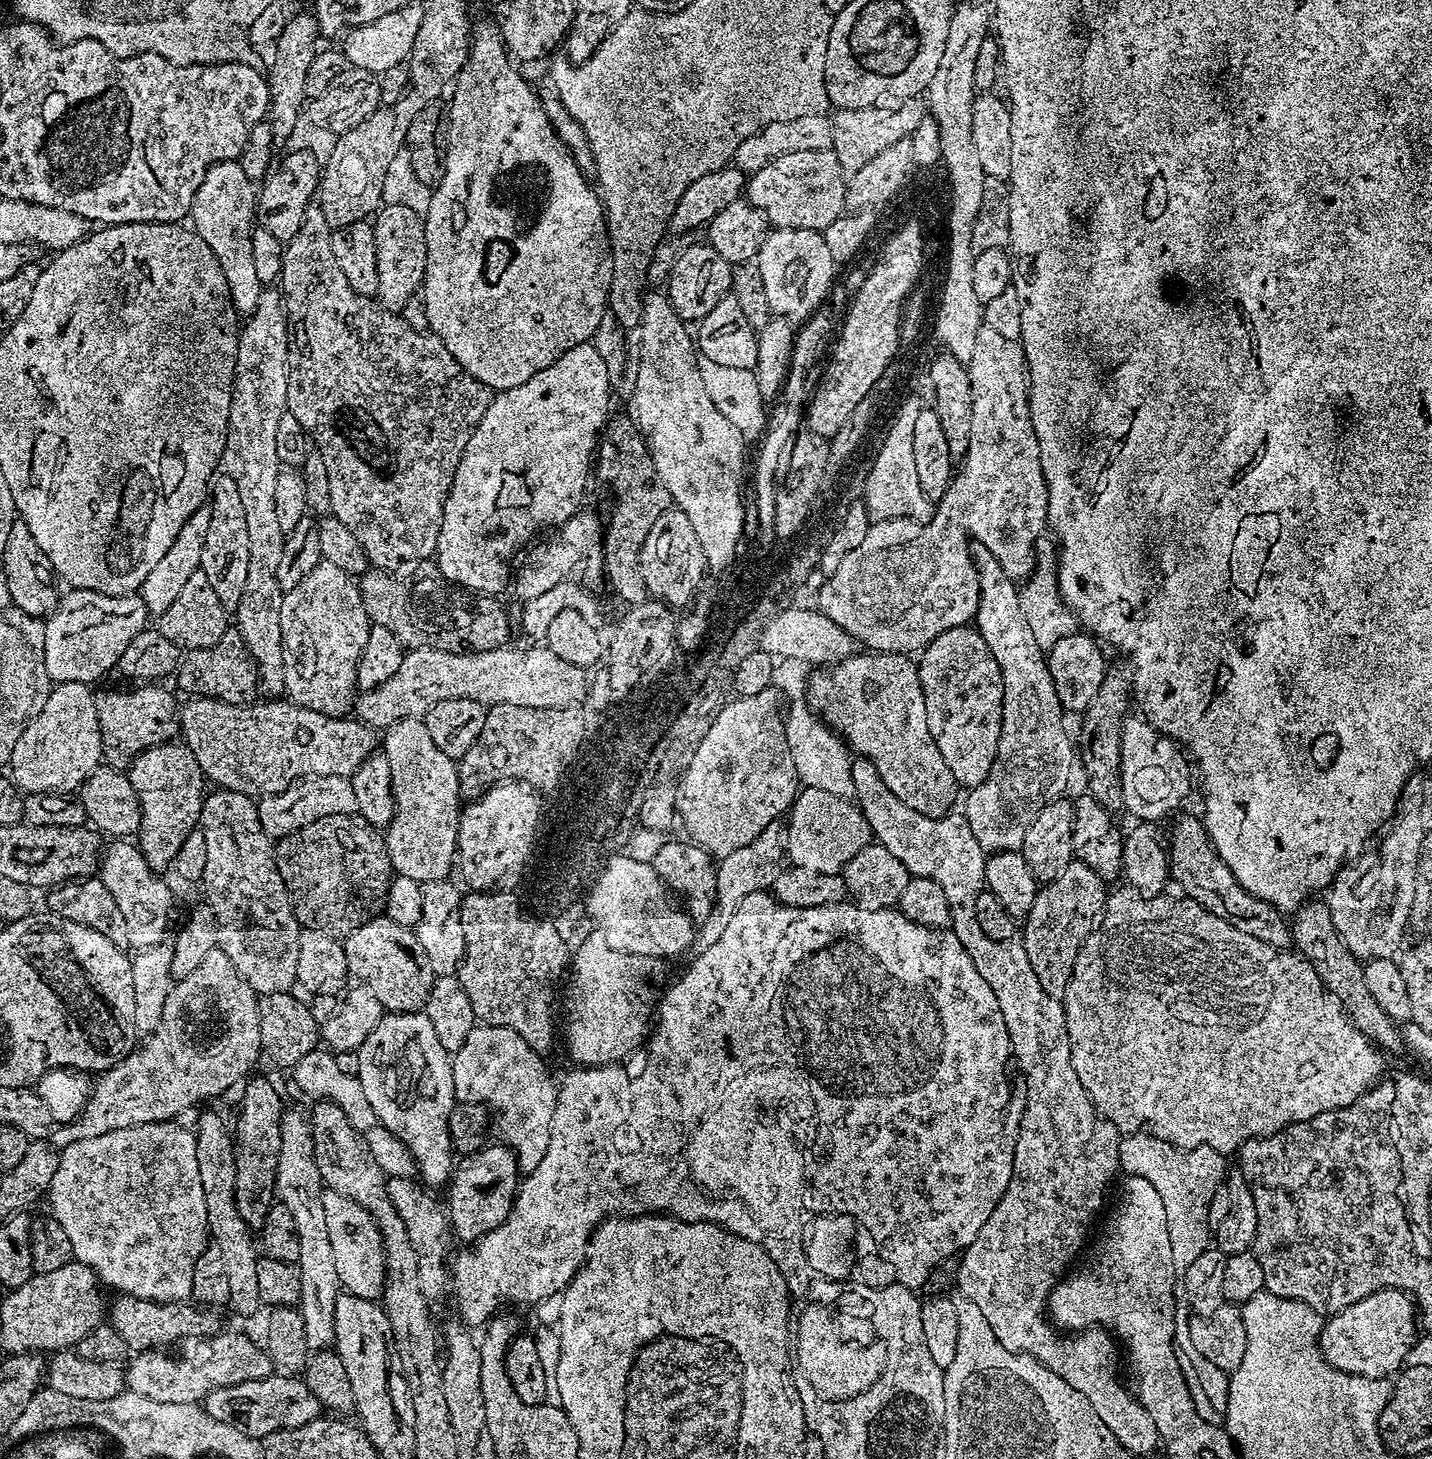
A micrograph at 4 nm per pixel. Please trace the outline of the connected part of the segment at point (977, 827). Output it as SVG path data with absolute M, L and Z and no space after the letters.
M973 543L972 561L978 574L980 601L976 611L974 627L981 638L990 646L990 654L1000 667L1002 674L1002 718L1000 719L1000 737L998 750L994 758L994 766L990 766L990 774L986 774L983 782L967 793L962 815L970 822L970 830L974 830L974 838L983 846L985 853L1015 852L1023 849L1026 830L1030 830L1030 822L1050 802L1061 799L1068 788L1068 779L1074 768L1074 740L1068 737L1064 729L1066 713L1060 706L1060 699L1052 681L1052 671L1048 669L1045 649L1038 646L1034 633L1030 630L1030 622L1026 622L1026 614L1020 605L1020 590L1002 570L998 558L986 550L986 546Z

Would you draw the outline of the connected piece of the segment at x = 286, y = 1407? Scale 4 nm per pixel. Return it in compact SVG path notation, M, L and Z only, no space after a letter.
M274 1372L264 1379L218 1387L202 1401L210 1418L236 1426L250 1437L263 1440L279 1428L297 1428L321 1417L324 1407L301 1377Z

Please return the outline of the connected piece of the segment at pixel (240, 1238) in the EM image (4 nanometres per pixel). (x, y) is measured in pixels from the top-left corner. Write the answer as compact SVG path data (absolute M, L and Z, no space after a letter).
M216 1112L199 1113L196 1127L196 1150L198 1154L198 1178L202 1182L202 1194L206 1196L206 1218L208 1219L208 1231L210 1233L211 1243L222 1250L222 1258L226 1262L226 1278L230 1282L230 1298L227 1307L233 1308L240 1316L252 1316L256 1311L262 1308L260 1295L258 1294L258 1268L256 1262L258 1259L258 1244L254 1239L254 1232L248 1228L246 1222L238 1212L235 1205L235 1150L233 1148L234 1136L224 1125L224 1120Z

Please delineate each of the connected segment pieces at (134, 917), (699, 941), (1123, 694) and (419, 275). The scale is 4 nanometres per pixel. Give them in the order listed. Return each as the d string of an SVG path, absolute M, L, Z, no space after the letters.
M120 838L109 843L103 853L98 869L98 879L114 894L114 902L118 902L118 910L122 910L122 918L126 918L126 934L128 944L139 950L165 943L164 935L168 932L168 923L172 920L172 892L163 880L161 873L146 862L139 847L127 839Z
M781 821L766 826L758 838L747 843L741 849L734 850L719 859L716 867L716 881L718 890L715 891L715 904L713 910L702 920L694 936L695 949L701 953L710 949L722 938L727 924L734 918L734 913L742 900L749 894L769 891L778 876L783 872L786 864L786 849L784 847L787 829Z
M1123 663L1107 665L1102 686L1098 686L1098 694L1094 702L1083 713L1080 724L1080 740L1078 736L1078 764L1084 767L1088 775L1087 795L1113 814L1125 811L1123 800L1123 746L1121 744L1121 728L1127 708L1133 707L1134 701L1130 695L1130 680L1126 675Z
M384 204L371 221L378 250L378 290L375 299L390 313L403 313L406 302L421 291L426 274L426 230L421 213L410 206Z

